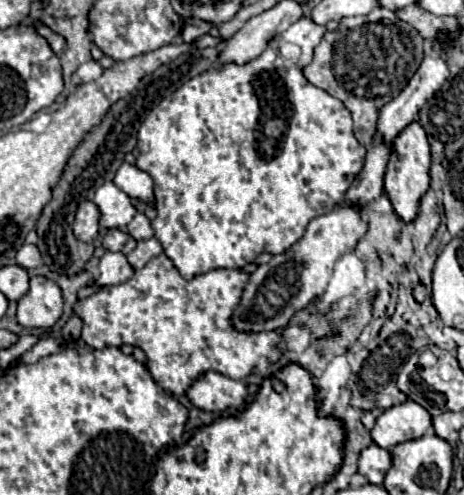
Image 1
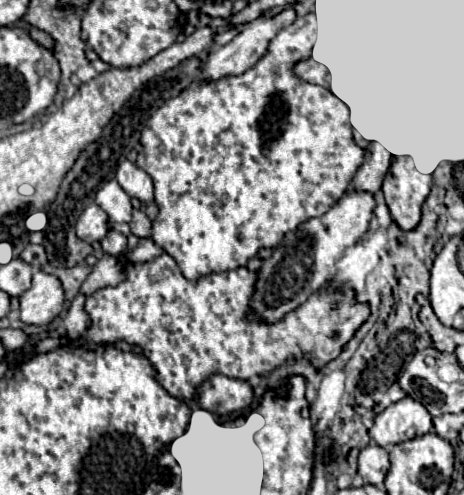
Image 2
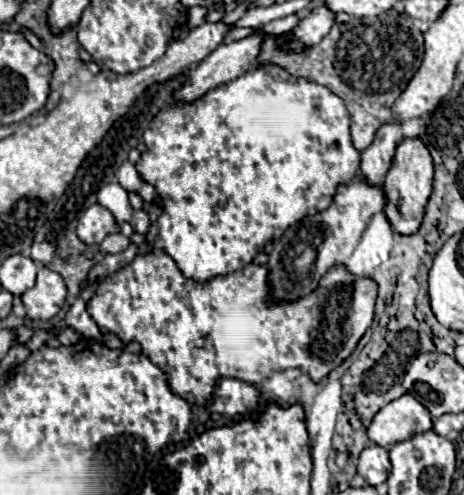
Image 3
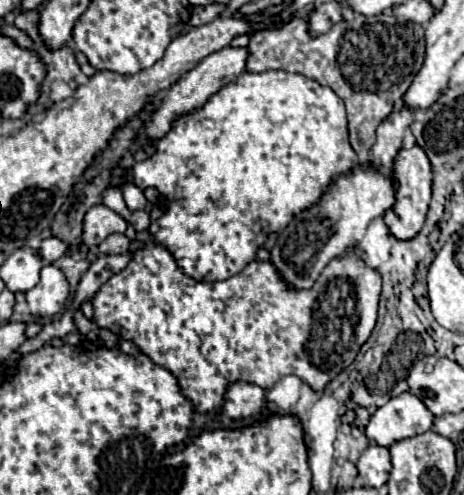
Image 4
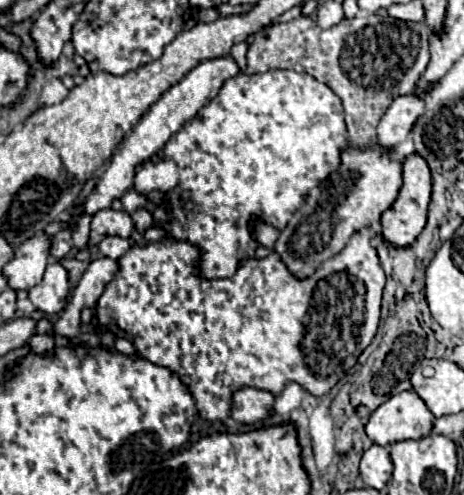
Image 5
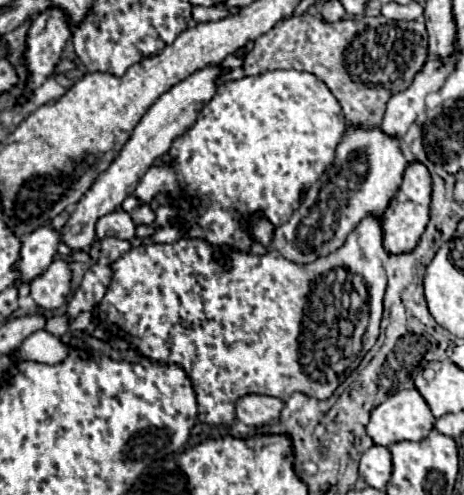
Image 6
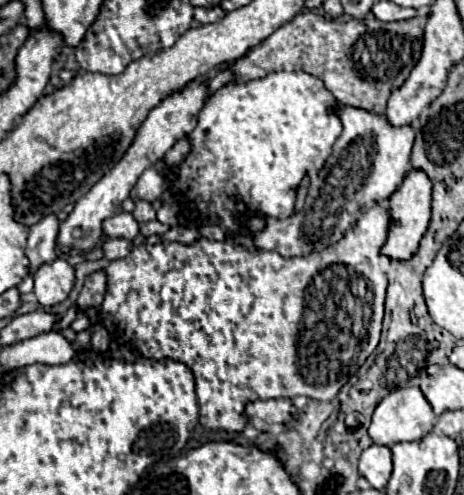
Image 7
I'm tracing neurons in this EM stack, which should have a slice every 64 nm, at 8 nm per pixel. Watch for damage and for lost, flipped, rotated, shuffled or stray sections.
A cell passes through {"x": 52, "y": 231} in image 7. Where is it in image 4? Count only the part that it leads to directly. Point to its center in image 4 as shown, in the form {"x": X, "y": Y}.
{"x": 21, "y": 273}

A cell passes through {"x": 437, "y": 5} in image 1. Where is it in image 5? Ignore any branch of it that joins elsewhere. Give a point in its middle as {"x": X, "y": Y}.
{"x": 414, "y": 12}

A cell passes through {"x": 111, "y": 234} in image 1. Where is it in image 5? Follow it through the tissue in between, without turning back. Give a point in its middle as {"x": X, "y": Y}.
{"x": 113, "y": 247}

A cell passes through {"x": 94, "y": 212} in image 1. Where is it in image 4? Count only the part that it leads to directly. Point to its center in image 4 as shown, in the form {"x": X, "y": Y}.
{"x": 101, "y": 223}

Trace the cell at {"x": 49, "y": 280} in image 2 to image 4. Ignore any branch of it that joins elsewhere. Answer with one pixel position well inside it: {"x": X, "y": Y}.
{"x": 46, "y": 299}

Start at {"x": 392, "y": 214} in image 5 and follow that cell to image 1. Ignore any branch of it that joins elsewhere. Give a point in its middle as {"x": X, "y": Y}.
{"x": 407, "y": 179}

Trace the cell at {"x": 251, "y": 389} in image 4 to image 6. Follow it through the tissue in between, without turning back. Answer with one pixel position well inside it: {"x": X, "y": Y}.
{"x": 257, "y": 411}

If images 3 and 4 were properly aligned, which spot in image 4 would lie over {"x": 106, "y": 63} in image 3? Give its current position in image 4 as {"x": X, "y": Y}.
{"x": 106, "y": 63}

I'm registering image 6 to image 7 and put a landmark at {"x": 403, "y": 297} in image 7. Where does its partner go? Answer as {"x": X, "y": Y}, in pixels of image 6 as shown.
{"x": 403, "y": 297}

